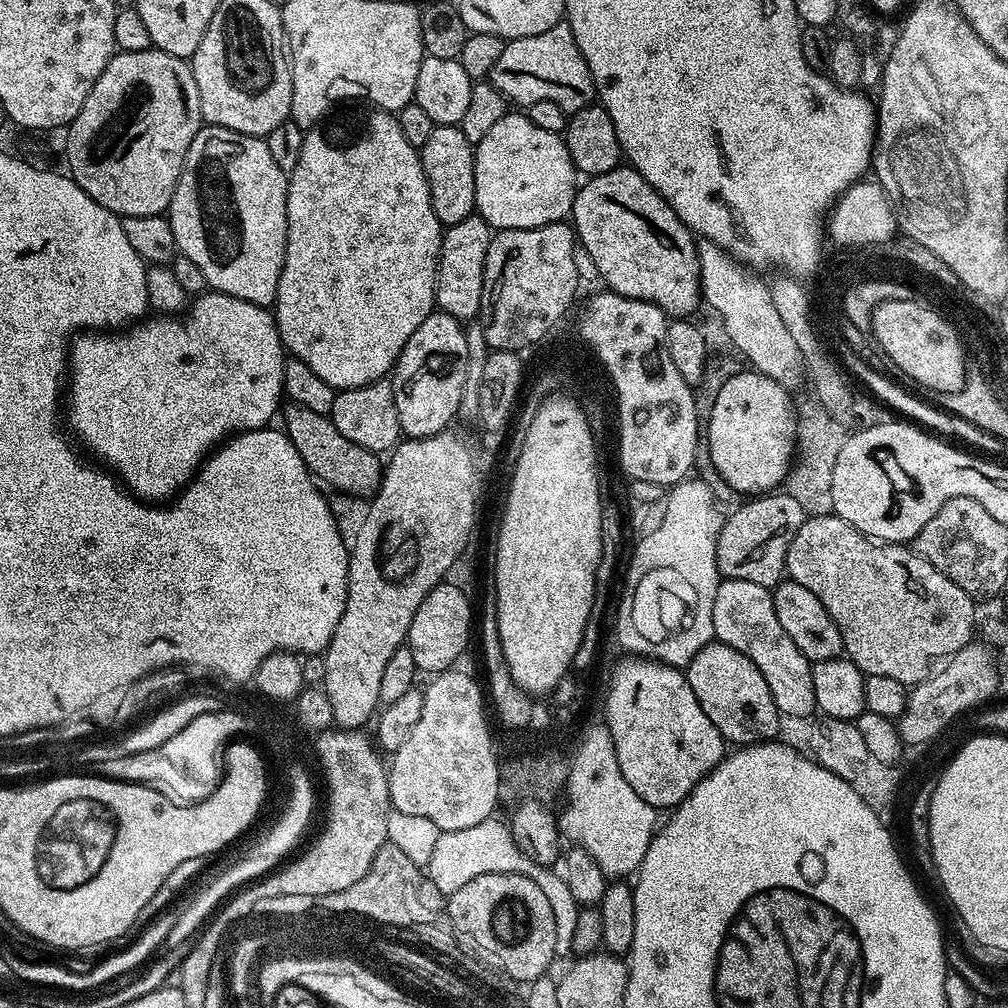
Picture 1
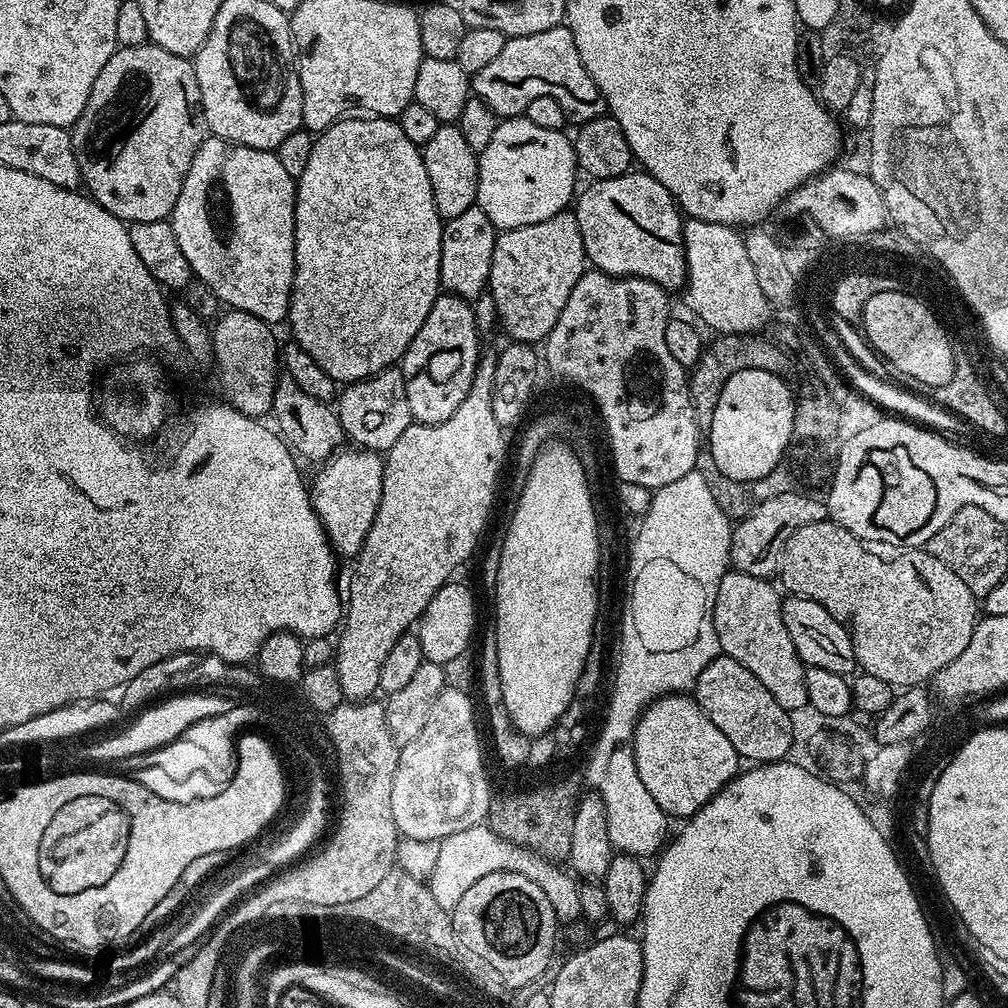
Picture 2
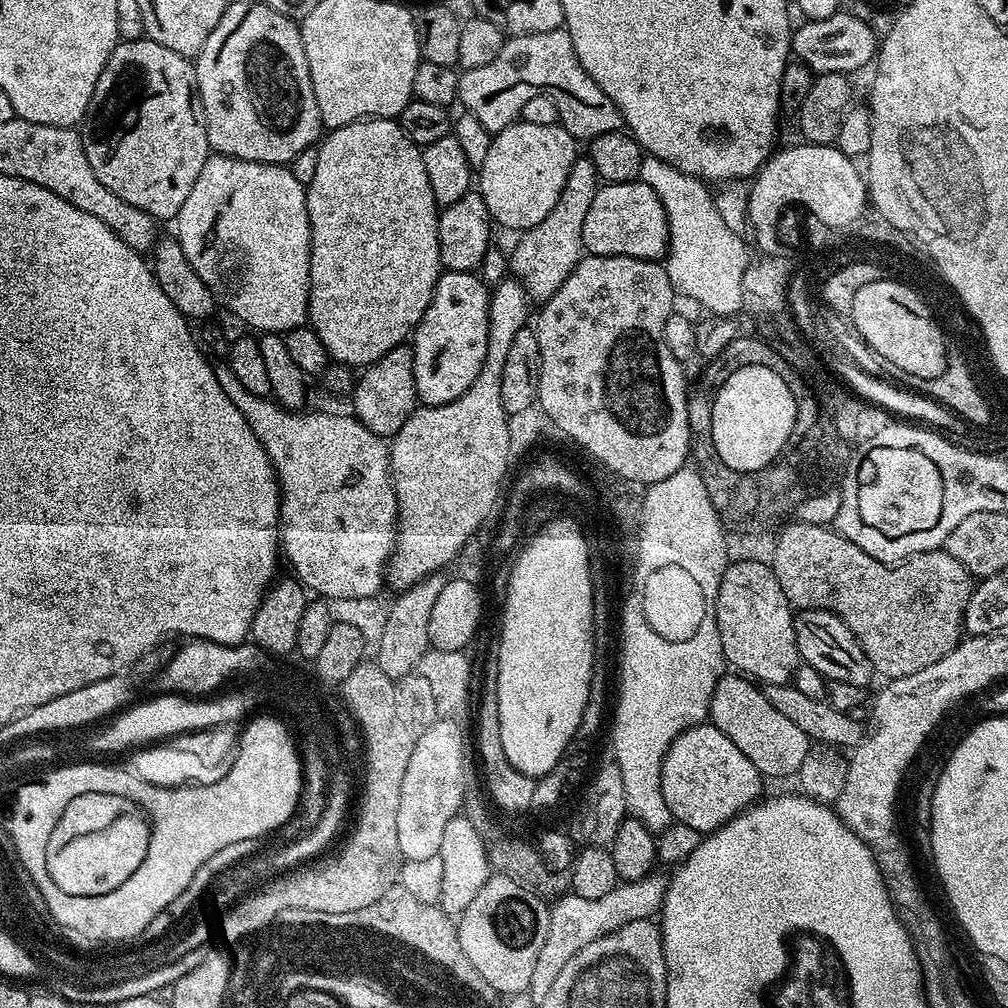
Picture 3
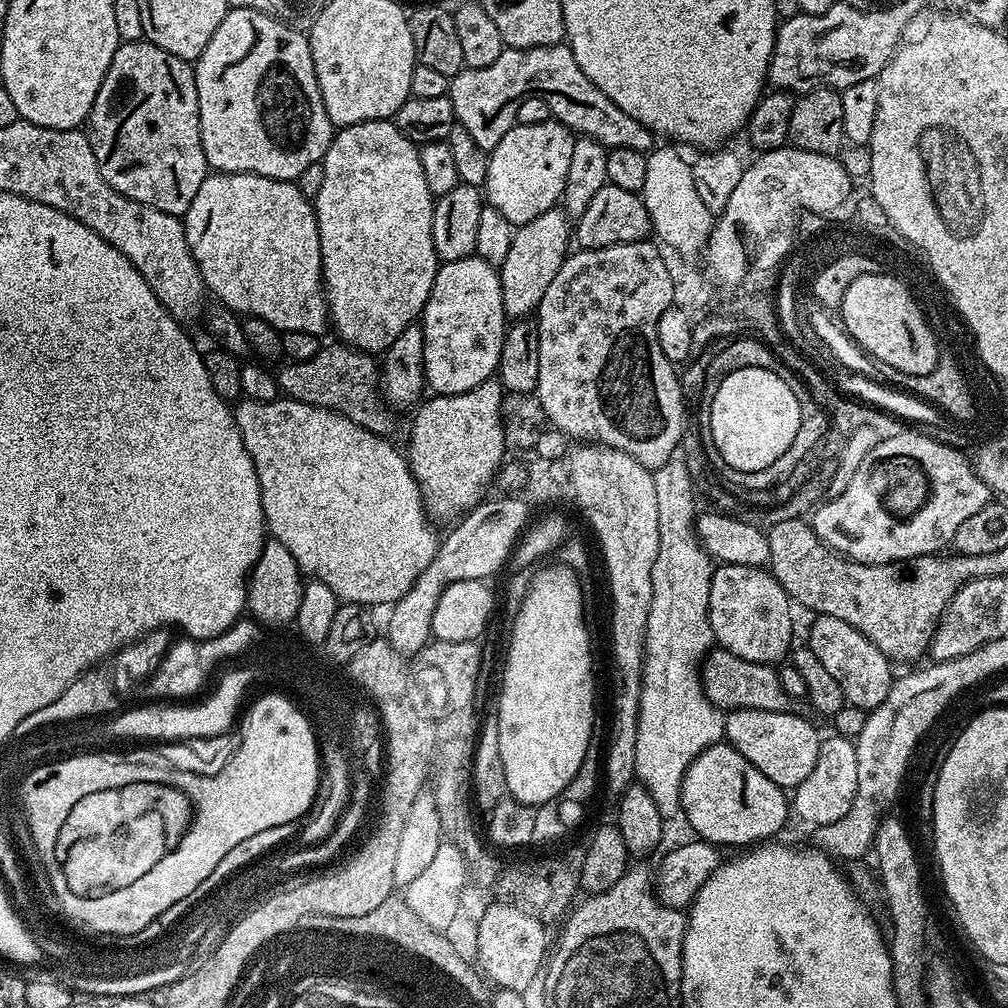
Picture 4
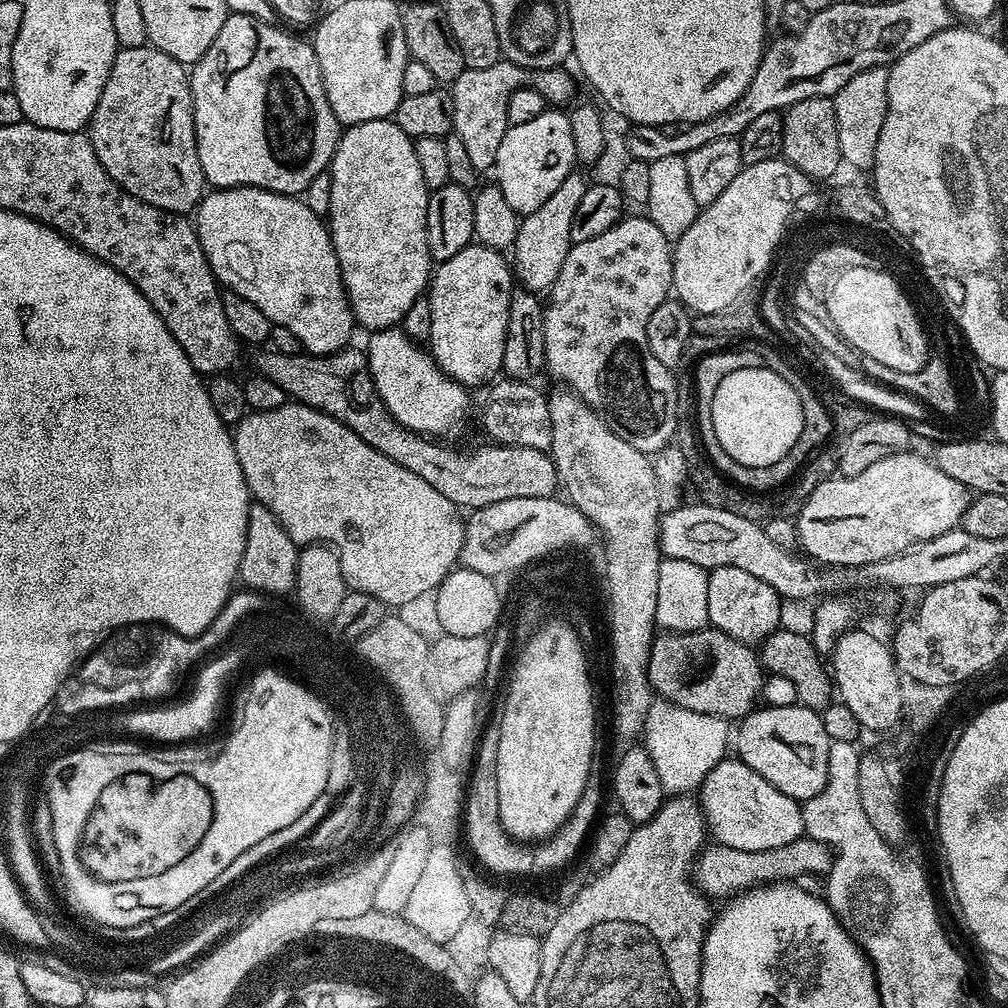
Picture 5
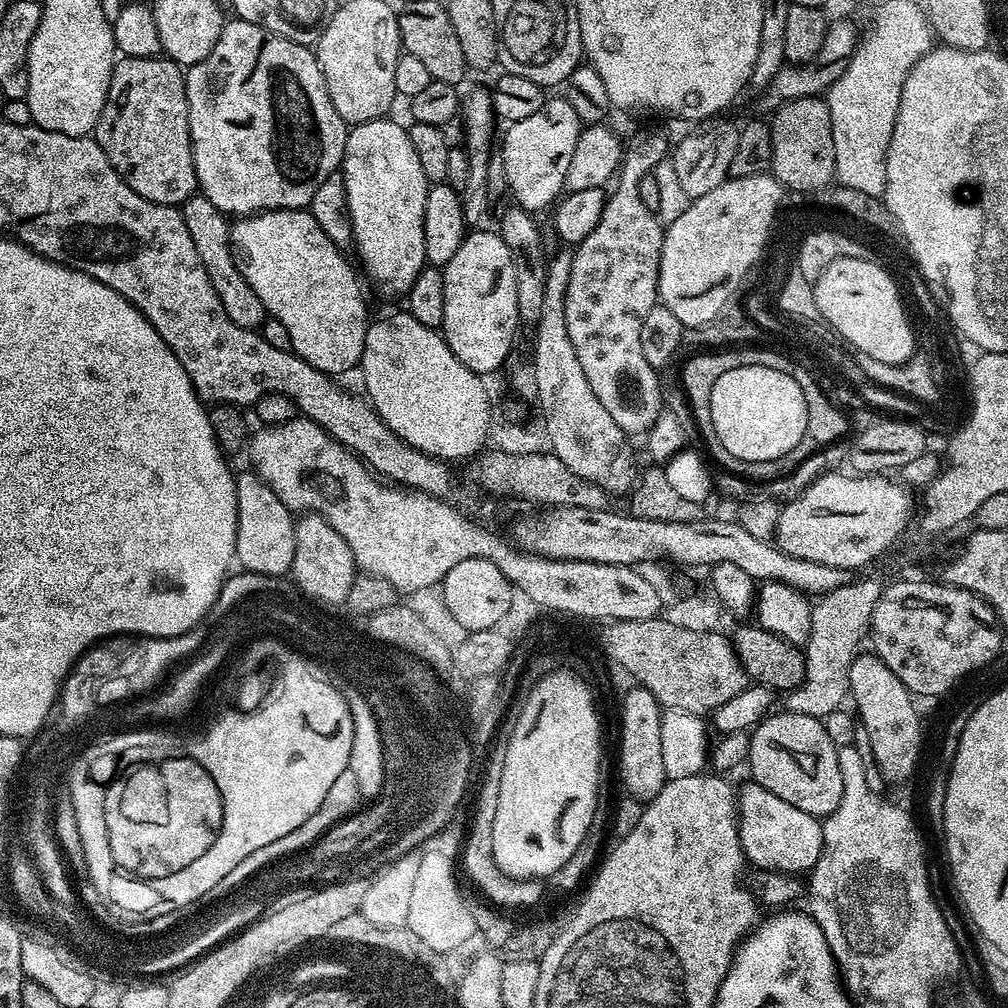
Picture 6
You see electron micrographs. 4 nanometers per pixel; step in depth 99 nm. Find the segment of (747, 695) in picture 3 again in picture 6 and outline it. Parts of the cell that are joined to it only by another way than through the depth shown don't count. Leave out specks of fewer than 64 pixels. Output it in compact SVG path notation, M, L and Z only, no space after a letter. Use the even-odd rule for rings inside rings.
M776 710L751 729L748 740L746 768L752 771L755 783L811 816L823 818L835 810L841 801L842 776L838 770L838 746L830 742L823 719Z

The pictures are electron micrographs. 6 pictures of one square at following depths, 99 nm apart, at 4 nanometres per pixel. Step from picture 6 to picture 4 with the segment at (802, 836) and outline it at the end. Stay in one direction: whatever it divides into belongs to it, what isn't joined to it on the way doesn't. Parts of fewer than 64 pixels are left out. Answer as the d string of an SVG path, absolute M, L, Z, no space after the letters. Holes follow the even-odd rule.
M727 742L711 744L706 750L699 752L680 783L680 807L683 819L688 819L689 826L696 831L693 833L699 839L717 846L723 844L752 846L775 837L772 835L787 822L788 812L790 816L790 800L784 796L787 796L785 789L770 782L770 778L766 778L762 770L754 767L741 752Z

